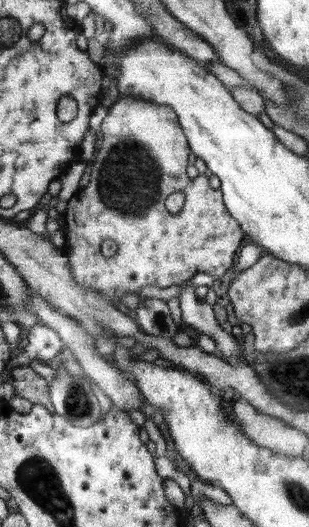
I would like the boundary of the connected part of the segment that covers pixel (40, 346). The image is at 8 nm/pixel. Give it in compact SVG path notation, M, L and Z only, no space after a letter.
M36 323L24 330L24 335L27 337L27 345L21 350L21 356L17 355L17 362L23 366L29 366L34 359L48 363L56 361L65 346L59 334L43 323Z

